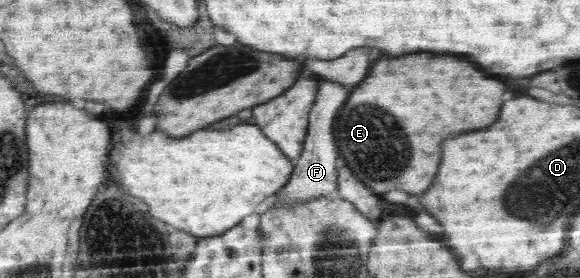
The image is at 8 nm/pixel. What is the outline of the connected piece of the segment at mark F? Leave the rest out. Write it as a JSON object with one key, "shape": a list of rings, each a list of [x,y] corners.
{"shape":[[[325,79],[322,83],[322,91],[318,91],[318,103],[314,103],[313,110],[309,114],[309,130],[305,138],[304,151],[298,161],[292,163],[292,178],[277,191],[278,199],[274,206],[313,200],[337,189],[337,165],[340,161],[338,161],[338,149],[334,143],[333,127],[336,124],[338,109],[342,107],[342,103],[350,93],[352,93],[350,87],[344,87],[333,80]]]}

